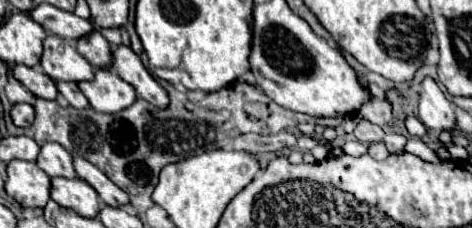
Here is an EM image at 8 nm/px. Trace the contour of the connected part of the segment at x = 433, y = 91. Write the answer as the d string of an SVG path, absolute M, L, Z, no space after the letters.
M426 77L422 81L418 117L428 129L442 131L442 129L454 129L456 127L454 105L444 97L444 93L436 85L436 81L430 77Z

